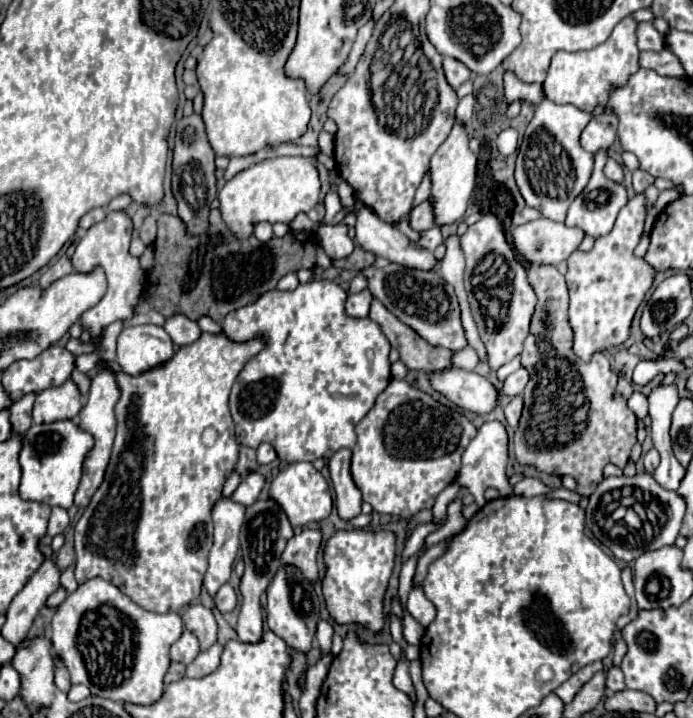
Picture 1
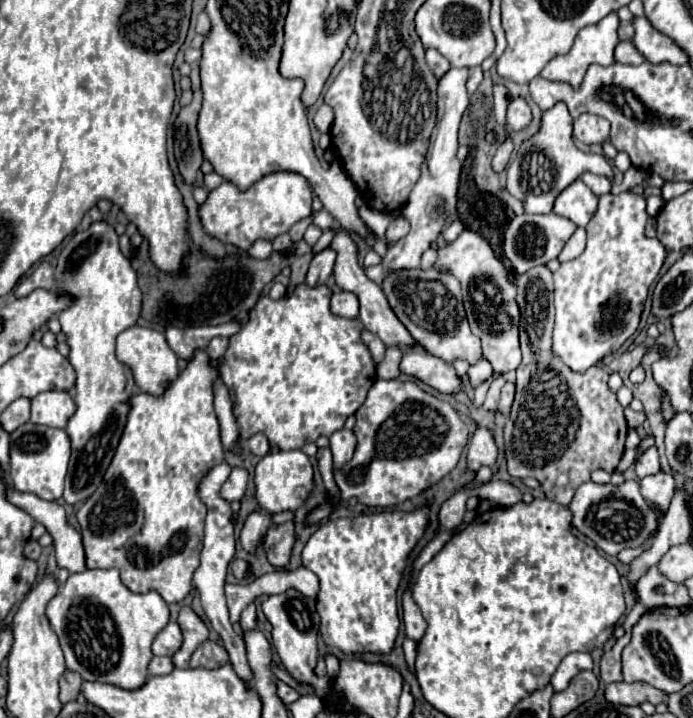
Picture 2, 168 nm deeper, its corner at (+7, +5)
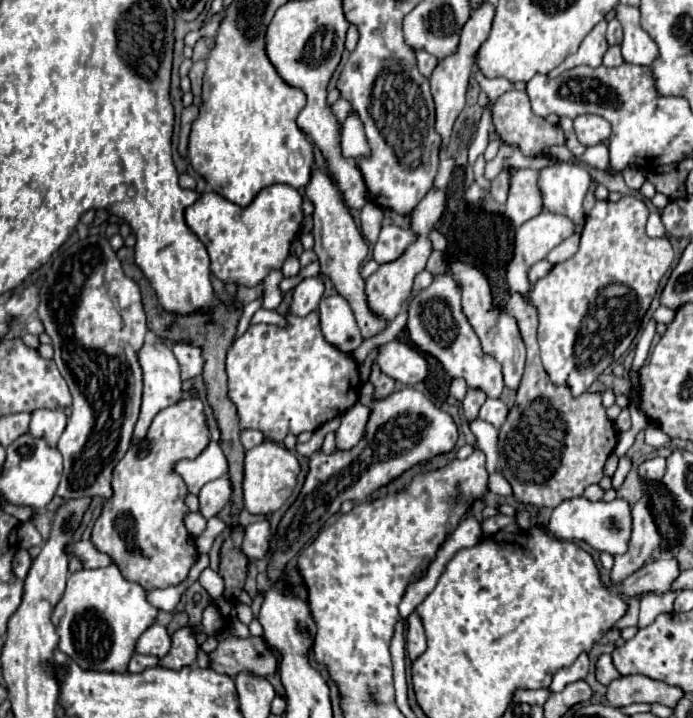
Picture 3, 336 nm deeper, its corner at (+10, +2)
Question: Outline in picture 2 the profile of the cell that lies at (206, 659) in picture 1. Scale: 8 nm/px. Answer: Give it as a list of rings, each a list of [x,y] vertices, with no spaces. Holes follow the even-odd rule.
[[[207,639],[203,641],[197,651],[191,657],[191,667],[205,667],[205,669],[217,669],[221,665],[229,663],[229,655],[225,647],[219,647],[219,643]]]

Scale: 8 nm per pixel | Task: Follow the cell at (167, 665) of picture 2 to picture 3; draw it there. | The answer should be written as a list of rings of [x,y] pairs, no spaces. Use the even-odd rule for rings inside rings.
[[[134,654],[130,660],[130,672],[144,672],[146,668],[156,668],[158,666],[158,658],[156,656],[142,656],[142,654]]]

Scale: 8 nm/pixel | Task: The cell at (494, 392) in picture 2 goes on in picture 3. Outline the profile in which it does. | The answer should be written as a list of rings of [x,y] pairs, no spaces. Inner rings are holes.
[[[488,398],[482,404],[482,408],[480,408],[480,418],[486,420],[486,422],[490,422],[490,424],[494,424],[496,428],[502,426],[502,422],[506,420],[506,414],[508,414],[508,408],[506,408],[506,404],[502,400]]]

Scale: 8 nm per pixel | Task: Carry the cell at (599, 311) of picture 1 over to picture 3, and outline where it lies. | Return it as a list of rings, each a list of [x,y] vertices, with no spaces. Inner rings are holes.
[[[622,196],[618,202],[610,202],[610,200],[600,200],[600,202],[596,202],[596,206],[594,206],[594,208],[588,212],[588,216],[586,216],[586,224],[584,224],[584,228],[582,228],[582,238],[580,238],[580,248],[578,248],[578,252],[576,252],[570,260],[556,264],[556,266],[548,272],[548,276],[540,278],[540,280],[534,284],[532,302],[534,302],[534,306],[538,308],[538,314],[540,314],[538,344],[540,344],[540,358],[542,358],[542,364],[544,364],[544,368],[546,368],[550,380],[552,380],[554,384],[566,384],[566,386],[574,392],[574,396],[580,396],[582,392],[586,392],[586,390],[592,386],[592,382],[594,382],[614,360],[618,360],[618,358],[630,348],[630,344],[632,344],[632,340],[634,340],[634,336],[636,336],[636,332],[638,332],[638,328],[640,328],[640,322],[642,322],[642,318],[644,318],[644,314],[646,314],[646,310],[648,310],[648,306],[650,306],[650,302],[652,302],[652,298],[654,298],[654,294],[656,294],[656,290],[658,290],[660,280],[662,280],[662,276],[666,274],[666,270],[670,268],[670,264],[672,264],[672,260],[674,260],[674,252],[672,252],[672,246],[670,246],[670,240],[668,240],[668,238],[650,238],[650,236],[646,236],[644,226],[646,226],[648,214],[650,214],[650,212],[648,212],[646,204],[644,204],[640,198],[634,198],[634,196]]]

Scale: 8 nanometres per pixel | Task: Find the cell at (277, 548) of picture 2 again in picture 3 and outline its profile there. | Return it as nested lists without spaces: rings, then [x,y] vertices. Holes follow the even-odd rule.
[[[260,520],[254,522],[250,526],[246,526],[246,534],[244,534],[244,542],[242,542],[242,552],[248,558],[254,560],[262,560],[268,554],[268,544],[270,544],[270,522],[268,520]]]

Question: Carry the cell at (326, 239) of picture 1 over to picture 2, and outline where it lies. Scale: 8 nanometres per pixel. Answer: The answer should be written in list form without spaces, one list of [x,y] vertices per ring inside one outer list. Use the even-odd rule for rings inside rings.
[[[325,249],[321,253],[317,253],[311,261],[311,267],[307,271],[307,279],[305,283],[309,287],[317,287],[317,285],[323,285],[327,283],[329,275],[333,273],[333,263],[335,263],[335,253],[333,249]]]

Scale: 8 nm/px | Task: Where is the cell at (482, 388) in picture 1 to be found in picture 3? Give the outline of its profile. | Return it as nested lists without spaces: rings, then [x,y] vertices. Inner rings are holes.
[[[398,340],[384,344],[376,362],[384,374],[408,386],[424,382],[430,374],[426,358],[416,348],[410,348]]]

